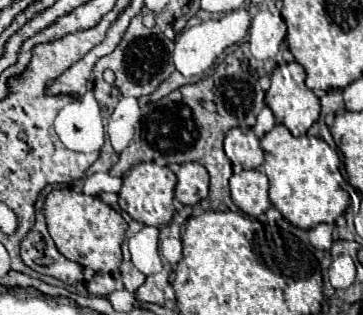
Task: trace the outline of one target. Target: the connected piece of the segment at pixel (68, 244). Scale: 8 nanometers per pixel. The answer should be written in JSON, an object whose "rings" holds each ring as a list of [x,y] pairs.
{"rings":[[[54,189],[44,201],[44,217],[48,233],[56,243],[56,249],[70,261],[90,267],[96,273],[112,271],[122,263],[120,245],[124,241],[128,223],[110,205],[98,197],[76,193],[72,189]]]}

